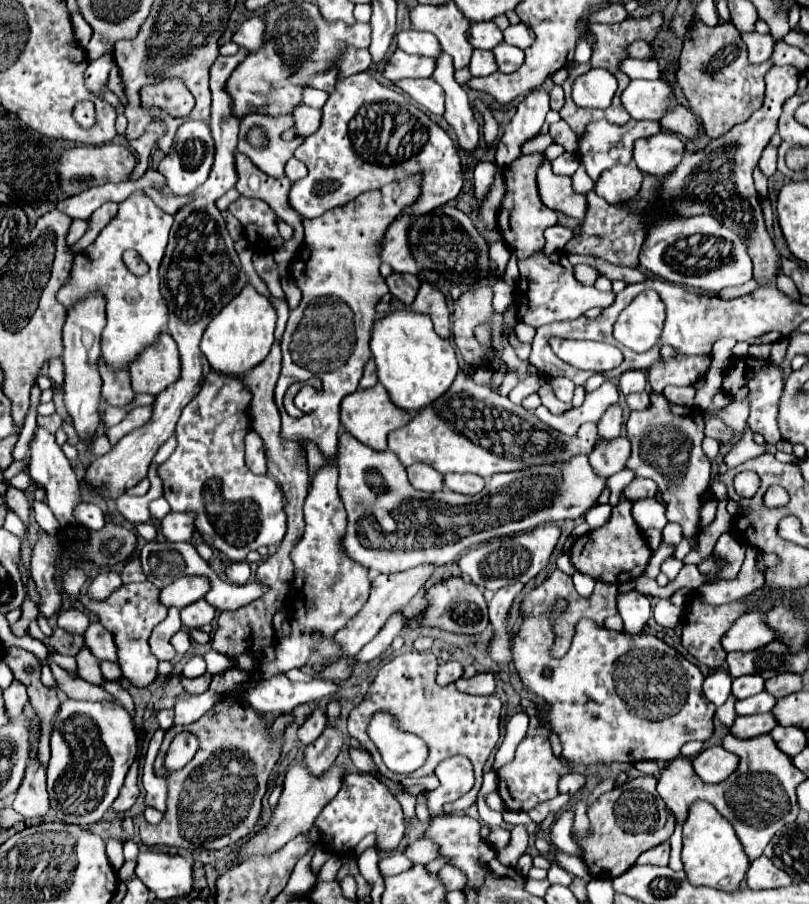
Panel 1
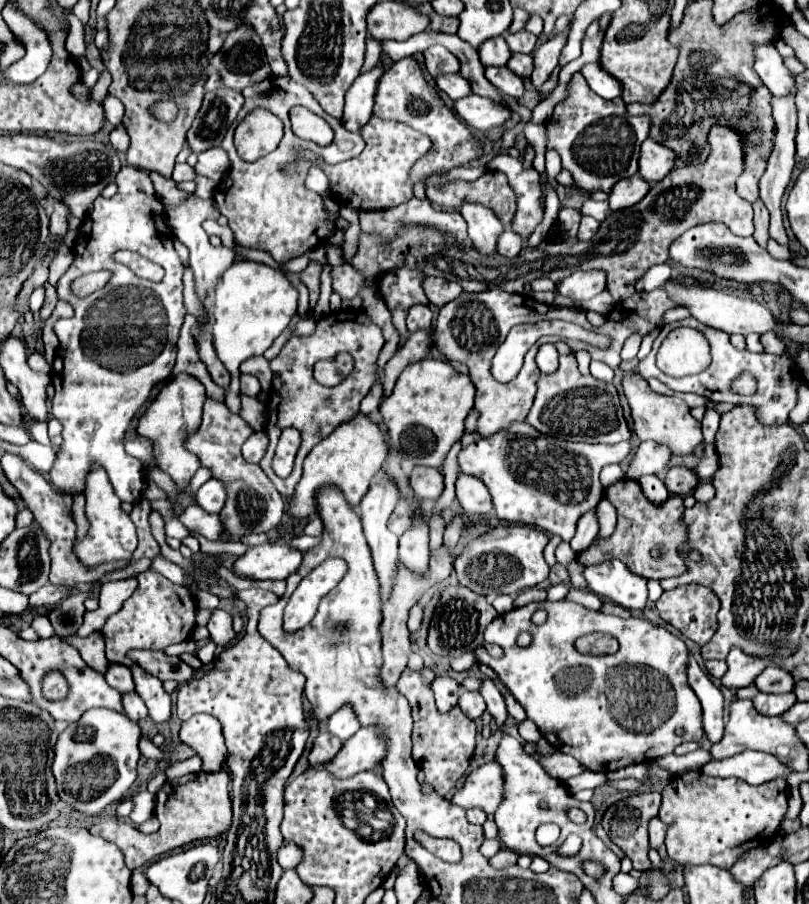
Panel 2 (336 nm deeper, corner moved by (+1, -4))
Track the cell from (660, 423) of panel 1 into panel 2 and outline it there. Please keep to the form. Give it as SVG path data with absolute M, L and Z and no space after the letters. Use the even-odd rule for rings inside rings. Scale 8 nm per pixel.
M640 374L624 376L622 386L632 408L634 432L638 434L640 440L654 440L658 444L666 444L676 456L686 456L694 452L694 448L702 442L702 430L700 430L700 422L690 416L690 408L684 400L656 394ZM660 428L670 428L670 432Z

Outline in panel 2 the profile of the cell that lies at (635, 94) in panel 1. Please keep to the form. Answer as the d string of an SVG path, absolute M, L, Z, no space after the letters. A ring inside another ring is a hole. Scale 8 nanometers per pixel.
M590 62L590 64L584 64L580 68L580 74L586 78L588 86L602 98L606 100L612 100L616 96L622 94L622 86L616 82L616 78L612 78L610 74L606 74L598 62Z

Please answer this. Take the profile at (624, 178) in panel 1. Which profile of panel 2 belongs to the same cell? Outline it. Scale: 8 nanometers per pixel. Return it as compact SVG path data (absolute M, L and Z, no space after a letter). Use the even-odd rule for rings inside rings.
M634 174L630 178L622 178L618 184L614 184L614 188L610 192L610 200L608 200L610 210L618 212L618 210L638 204L648 194L648 190L650 190L650 186L640 174Z

